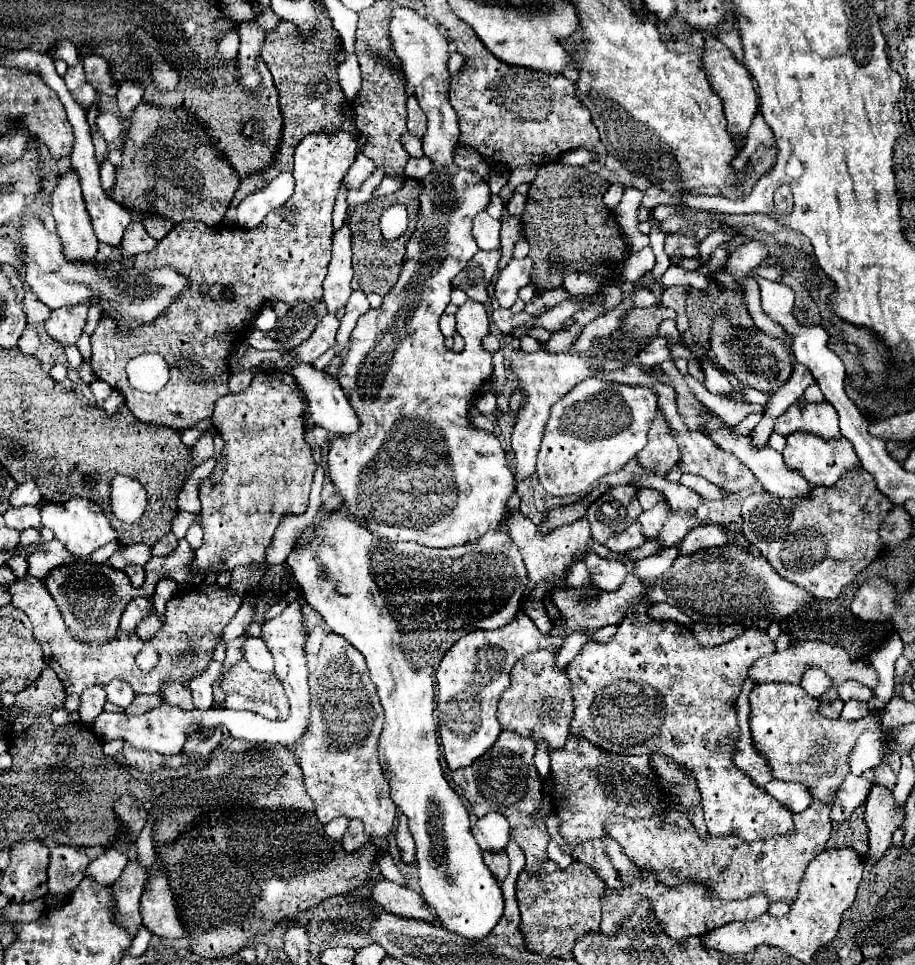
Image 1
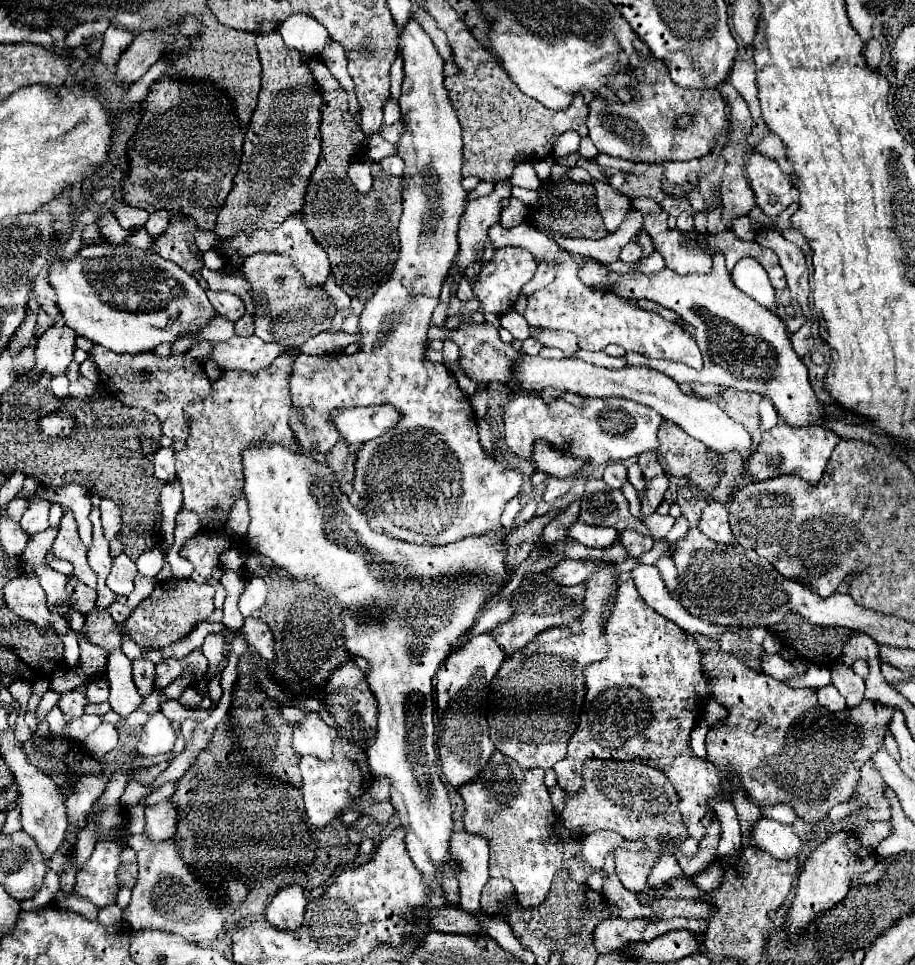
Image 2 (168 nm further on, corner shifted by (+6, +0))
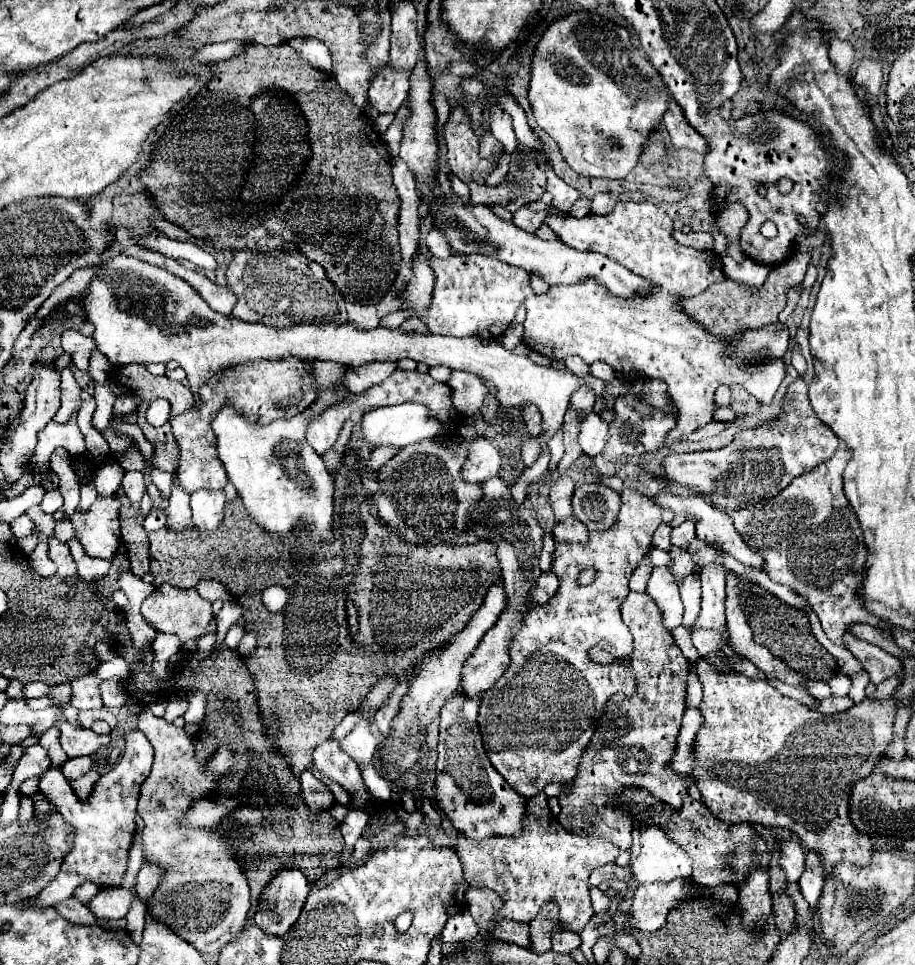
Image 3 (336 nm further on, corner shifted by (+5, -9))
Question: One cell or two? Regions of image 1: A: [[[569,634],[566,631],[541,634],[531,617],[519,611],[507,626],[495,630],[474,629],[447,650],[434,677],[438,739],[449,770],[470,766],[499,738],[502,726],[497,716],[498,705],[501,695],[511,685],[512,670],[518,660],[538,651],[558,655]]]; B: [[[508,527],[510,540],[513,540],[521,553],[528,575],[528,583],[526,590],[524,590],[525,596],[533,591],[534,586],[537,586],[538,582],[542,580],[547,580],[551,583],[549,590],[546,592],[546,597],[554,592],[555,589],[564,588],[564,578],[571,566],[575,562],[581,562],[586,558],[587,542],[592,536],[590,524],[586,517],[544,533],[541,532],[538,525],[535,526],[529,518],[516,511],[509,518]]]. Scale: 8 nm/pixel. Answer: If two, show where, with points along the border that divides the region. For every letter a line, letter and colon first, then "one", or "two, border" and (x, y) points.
A: one
B: one

